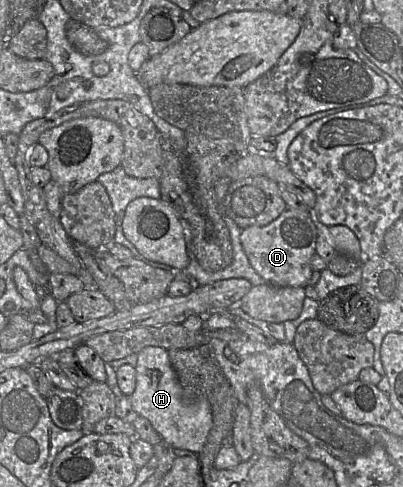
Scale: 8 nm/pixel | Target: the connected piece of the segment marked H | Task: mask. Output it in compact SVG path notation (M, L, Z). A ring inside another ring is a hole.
M145 347L138 354L136 387L129 396L132 408L148 419L161 438L173 448L199 454L212 427L211 406L206 397L194 403L183 403L182 389L172 367L168 351L161 347Z

